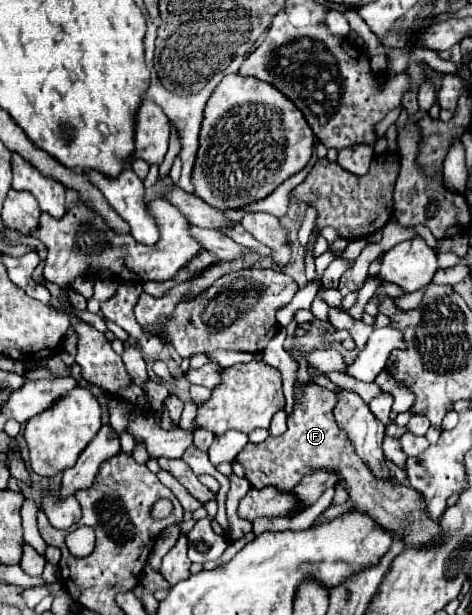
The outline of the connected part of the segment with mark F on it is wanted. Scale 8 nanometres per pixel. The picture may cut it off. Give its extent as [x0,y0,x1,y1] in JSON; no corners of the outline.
[237,382,439,546]

